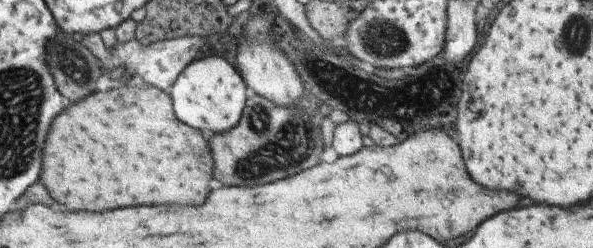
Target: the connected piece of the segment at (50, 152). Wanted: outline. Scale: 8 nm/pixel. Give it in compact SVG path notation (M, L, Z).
M156 86L90 94L62 112L52 124L42 174L60 204L90 212L166 202L202 206L212 192L210 180L209 140L176 118L172 98Z

